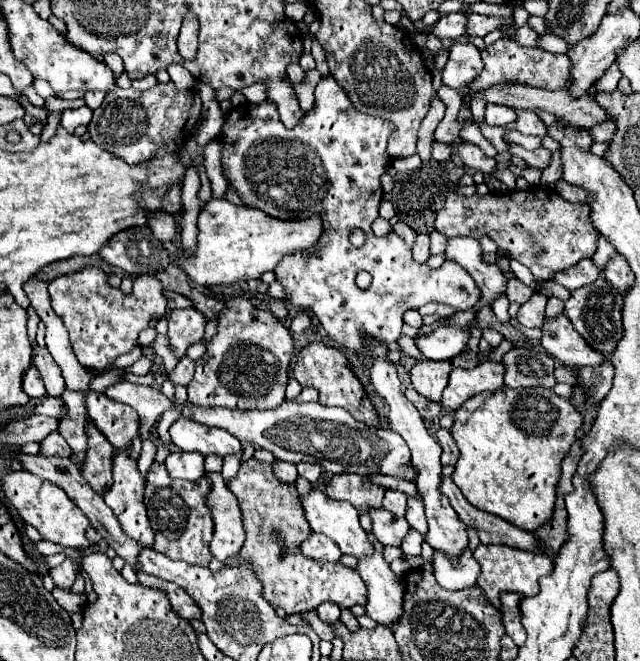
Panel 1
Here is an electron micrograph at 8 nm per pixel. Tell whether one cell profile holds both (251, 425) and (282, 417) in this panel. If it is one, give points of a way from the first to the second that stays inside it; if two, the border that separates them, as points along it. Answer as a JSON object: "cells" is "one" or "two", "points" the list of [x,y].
{"cells":"one","points":[[268,423]]}

